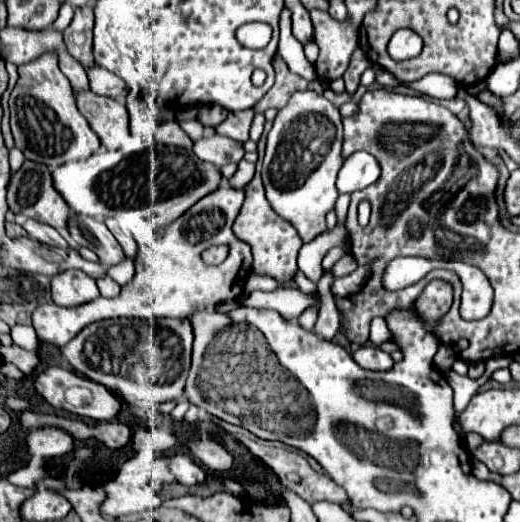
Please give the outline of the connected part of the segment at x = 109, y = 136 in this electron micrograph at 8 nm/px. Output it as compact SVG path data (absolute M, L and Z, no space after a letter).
M80 93L76 97L76 103L80 113L88 119L90 127L96 131L106 149L120 149L124 145L128 135L128 121L124 117L118 119L110 117L110 113L124 113L124 105L120 105L114 99L108 101L94 93L90 95L88 107L86 107L86 93Z

